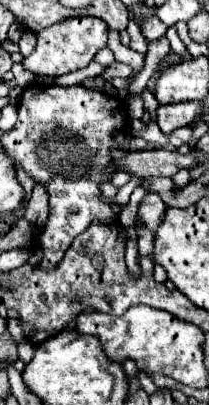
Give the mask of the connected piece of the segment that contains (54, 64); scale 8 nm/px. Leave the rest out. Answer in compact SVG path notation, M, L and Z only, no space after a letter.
M70 17L70 19L64 19L62 23L54 23L42 31L38 31L36 35L38 35L38 45L24 59L22 65L36 75L60 77L64 73L84 69L94 59L94 55L102 47L106 47L108 25L98 17Z

